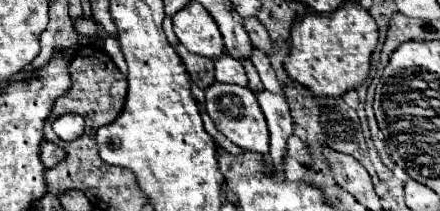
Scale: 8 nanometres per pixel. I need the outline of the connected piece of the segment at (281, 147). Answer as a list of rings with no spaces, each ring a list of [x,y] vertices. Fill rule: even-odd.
[[[269,91],[257,93],[257,101],[267,117],[271,133],[271,163],[275,169],[283,169],[287,155],[287,139],[293,135],[293,119],[289,115],[289,105],[285,97],[273,95]]]

